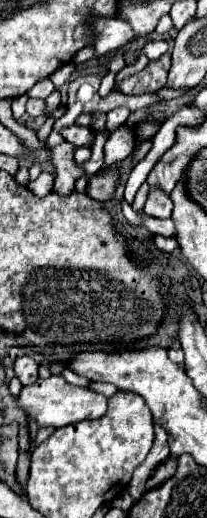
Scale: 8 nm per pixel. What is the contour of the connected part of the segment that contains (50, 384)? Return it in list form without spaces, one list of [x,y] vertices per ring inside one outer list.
[[[50,376],[46,380],[38,378],[34,384],[30,386],[22,386],[20,394],[16,396],[16,402],[22,410],[26,410],[26,414],[30,418],[36,420],[36,424],[40,428],[44,426],[52,426],[52,428],[62,428],[80,420],[88,420],[88,418],[100,418],[106,412],[106,396],[92,392],[90,388],[78,388],[68,384],[62,376]]]

